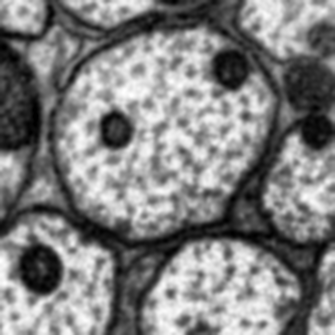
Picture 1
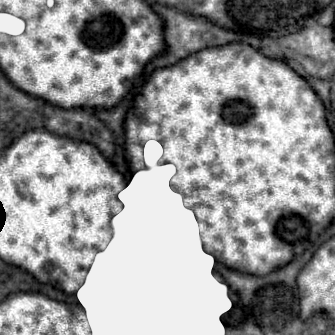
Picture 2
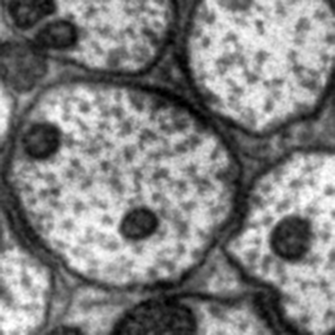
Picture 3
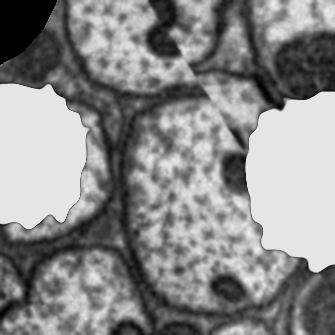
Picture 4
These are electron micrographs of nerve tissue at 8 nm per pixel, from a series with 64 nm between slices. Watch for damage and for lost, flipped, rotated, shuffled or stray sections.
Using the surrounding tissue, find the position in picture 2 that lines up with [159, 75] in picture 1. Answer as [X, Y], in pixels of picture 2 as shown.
[287, 159]

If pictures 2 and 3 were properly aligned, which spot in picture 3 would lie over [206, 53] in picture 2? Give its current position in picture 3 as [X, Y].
[193, 260]

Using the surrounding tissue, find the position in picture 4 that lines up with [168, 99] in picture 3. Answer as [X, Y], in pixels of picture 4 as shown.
[122, 217]

